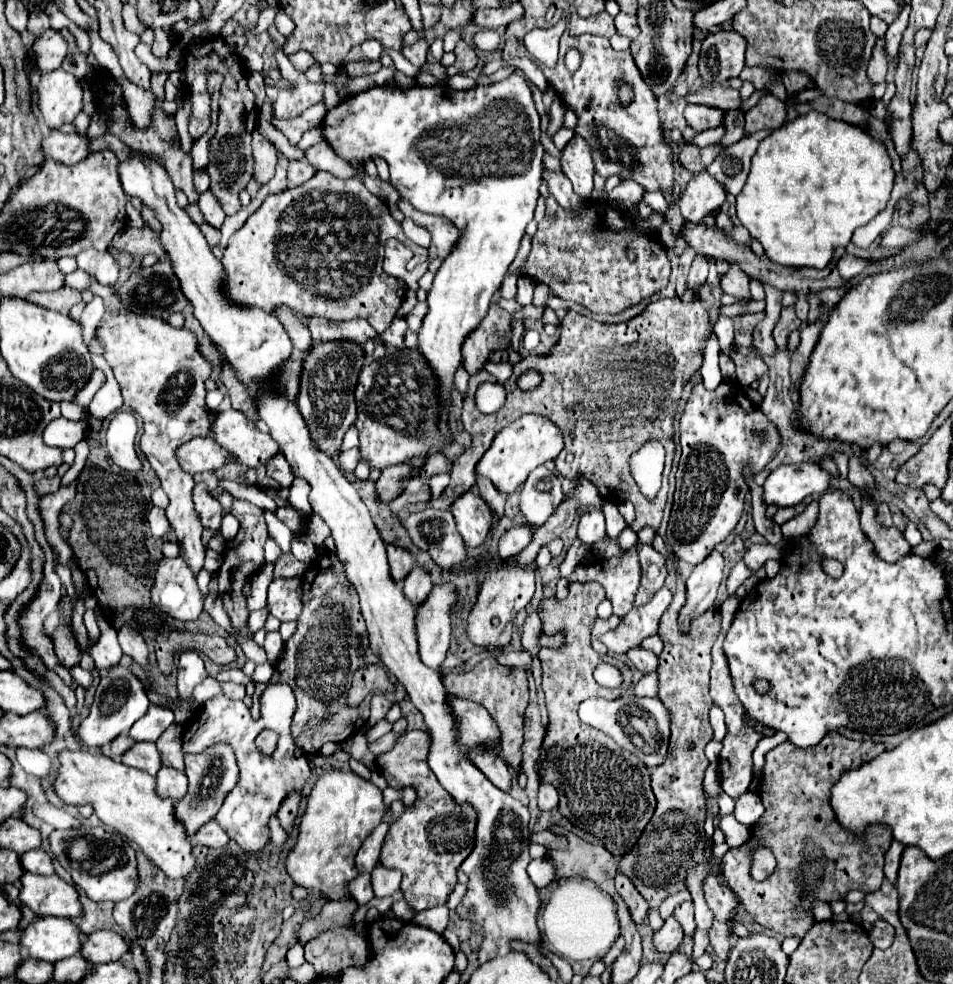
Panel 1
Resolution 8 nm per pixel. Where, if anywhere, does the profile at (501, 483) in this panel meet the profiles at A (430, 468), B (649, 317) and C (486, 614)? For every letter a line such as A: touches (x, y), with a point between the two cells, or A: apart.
A: apart
B: touches (518, 418)
C: apart

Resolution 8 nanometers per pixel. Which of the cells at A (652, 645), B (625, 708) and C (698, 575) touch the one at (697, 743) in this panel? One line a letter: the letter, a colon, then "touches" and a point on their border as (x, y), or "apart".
A: touches (662, 643)
B: touches (669, 731)
C: touches (683, 607)

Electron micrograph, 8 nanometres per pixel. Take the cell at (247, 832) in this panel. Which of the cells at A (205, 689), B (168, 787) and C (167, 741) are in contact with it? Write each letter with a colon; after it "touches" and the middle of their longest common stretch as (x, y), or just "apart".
A: touches (210, 697)
B: apart
C: touches (182, 739)

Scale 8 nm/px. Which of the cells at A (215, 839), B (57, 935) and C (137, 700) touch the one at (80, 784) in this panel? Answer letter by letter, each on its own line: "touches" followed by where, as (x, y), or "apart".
A: touches (190, 842)
B: apart
C: touches (89, 748)

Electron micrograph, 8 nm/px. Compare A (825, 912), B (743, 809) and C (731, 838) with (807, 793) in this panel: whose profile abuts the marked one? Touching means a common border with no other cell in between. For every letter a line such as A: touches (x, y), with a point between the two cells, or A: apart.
A: touches (812, 907)
B: touches (762, 812)
C: touches (748, 838)

